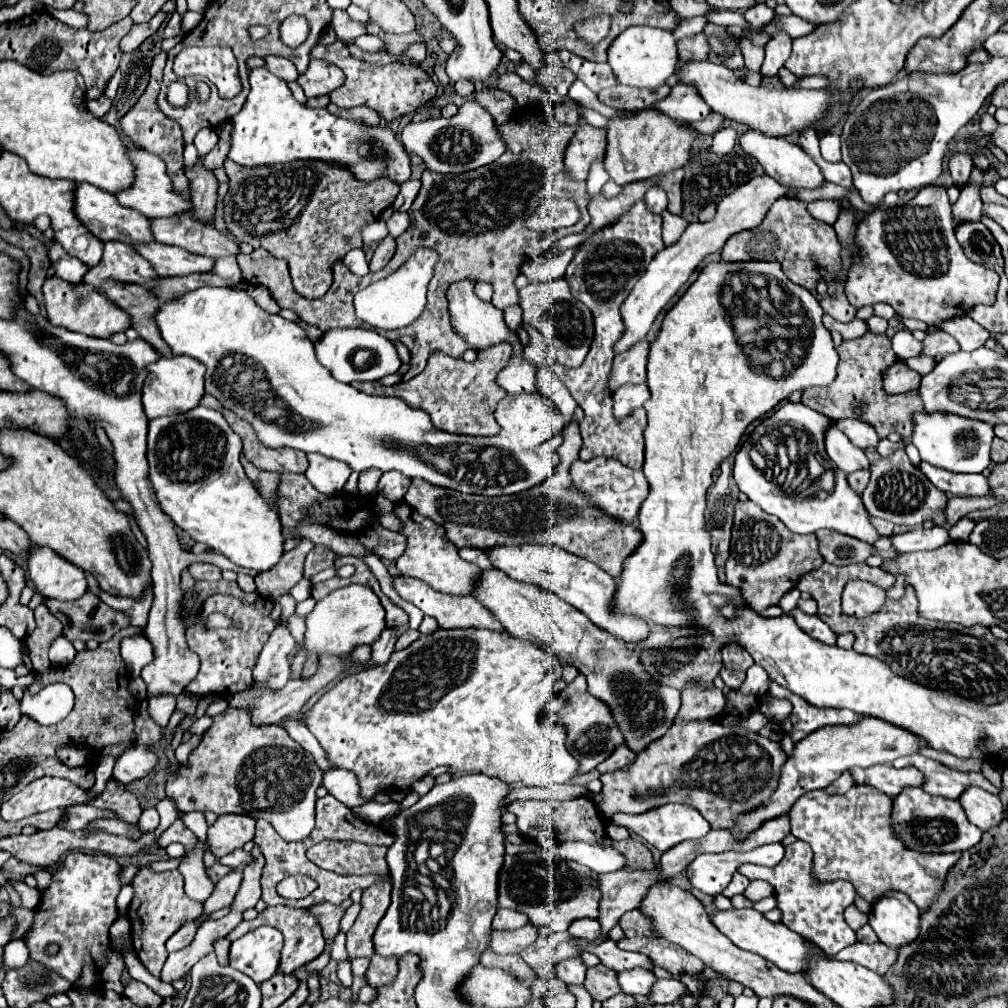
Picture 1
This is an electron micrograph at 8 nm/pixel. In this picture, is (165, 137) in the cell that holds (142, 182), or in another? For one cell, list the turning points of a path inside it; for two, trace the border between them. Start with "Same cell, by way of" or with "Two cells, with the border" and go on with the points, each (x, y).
Two cells, with the border (135, 146), (161, 158), (166, 164), (168, 177), (171, 179), (177, 194), (184, 199), (190, 200)

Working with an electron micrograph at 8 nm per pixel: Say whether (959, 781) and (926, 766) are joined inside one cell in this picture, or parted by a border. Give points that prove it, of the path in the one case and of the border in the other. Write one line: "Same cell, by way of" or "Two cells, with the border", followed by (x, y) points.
Same cell, by way of (940, 777)

